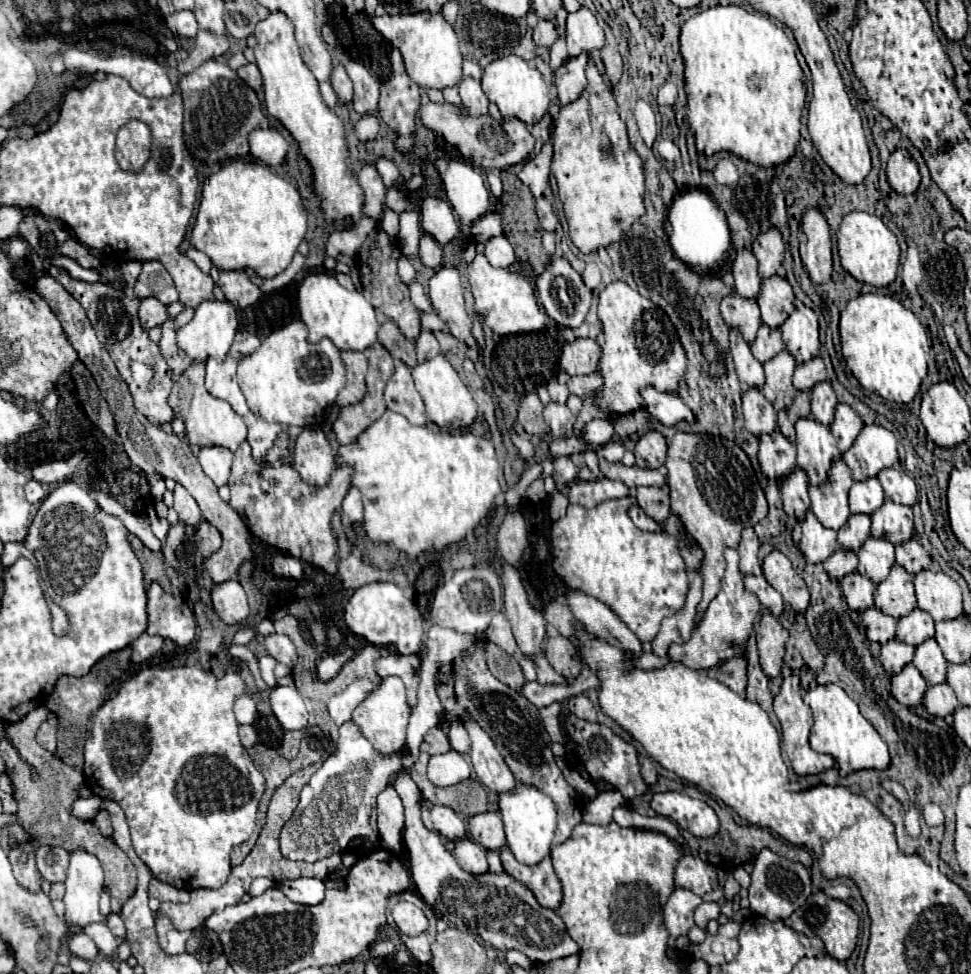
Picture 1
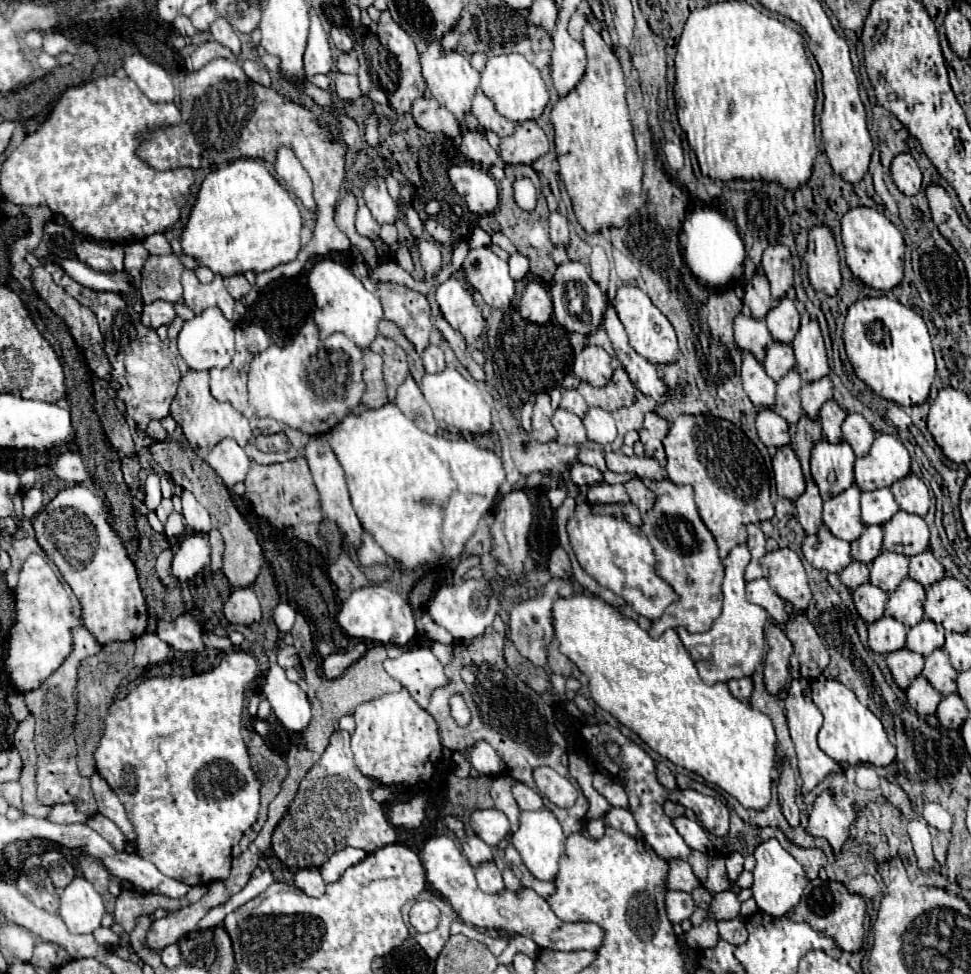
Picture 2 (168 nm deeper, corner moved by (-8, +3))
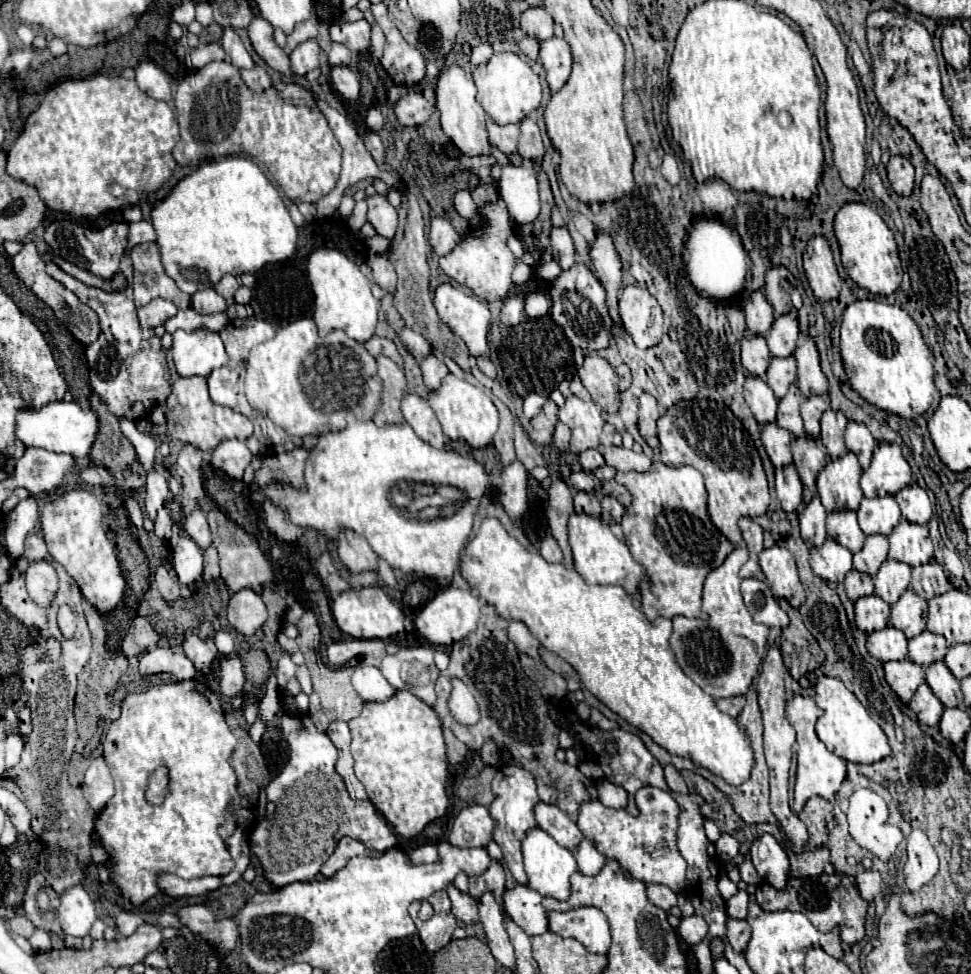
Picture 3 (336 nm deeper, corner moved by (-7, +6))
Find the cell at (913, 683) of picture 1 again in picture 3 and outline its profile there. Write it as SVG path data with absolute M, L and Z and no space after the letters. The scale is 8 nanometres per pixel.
M920 684L918 686L918 690L912 696L912 700L910 700L908 706L910 706L912 712L916 712L918 720L922 724L926 724L926 726L938 724L940 722L940 716L942 716L942 710L944 710L942 702L934 696L934 692L930 690L928 684Z

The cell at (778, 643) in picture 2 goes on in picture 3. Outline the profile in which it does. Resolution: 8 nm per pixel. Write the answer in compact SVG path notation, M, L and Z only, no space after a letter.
M770 644L768 654L762 662L762 670L758 676L758 688L756 688L760 710L762 710L762 720L764 720L764 754L766 754L766 762L770 768L770 808L772 808L772 814L778 818L780 826L784 828L786 836L792 840L792 844L804 846L804 842L808 840L808 832L806 832L804 824L800 822L800 818L796 816L796 812L790 810L790 798L788 798L788 788L790 788L788 772L790 772L790 764L792 764L792 746L796 742L796 734L784 714L784 702L786 702L784 672L786 672L786 666L782 662L782 652L776 644Z

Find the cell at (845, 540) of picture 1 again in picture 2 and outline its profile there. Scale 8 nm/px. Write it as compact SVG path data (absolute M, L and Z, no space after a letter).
M879 525L865 527L863 535L851 543L851 557L855 561L871 565L875 557L881 553L881 541L883 541L883 529Z

